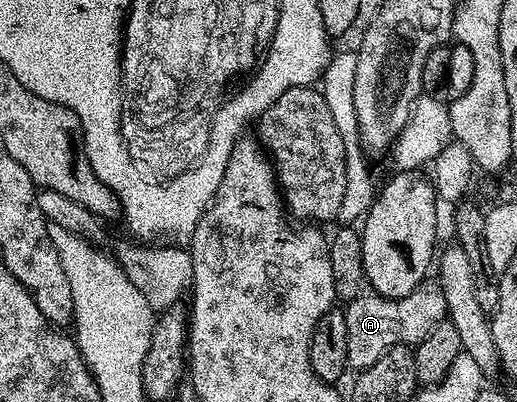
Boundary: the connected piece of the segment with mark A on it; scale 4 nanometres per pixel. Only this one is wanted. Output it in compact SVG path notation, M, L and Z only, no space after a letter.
M422 282L414 292L398 300L376 294L362 294L344 305L347 318L348 367L353 370L370 368L388 348L416 346L436 324L446 319L445 296L440 283Z

